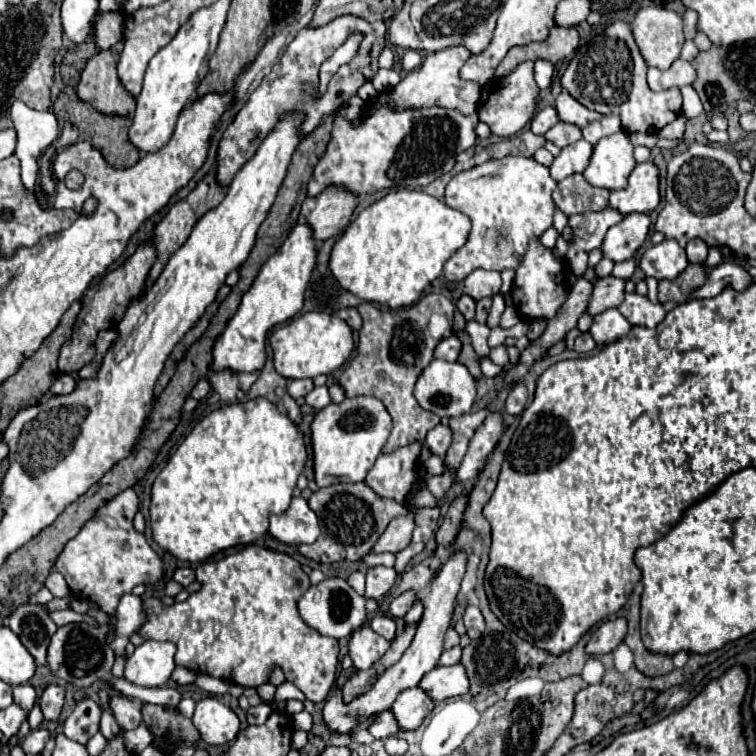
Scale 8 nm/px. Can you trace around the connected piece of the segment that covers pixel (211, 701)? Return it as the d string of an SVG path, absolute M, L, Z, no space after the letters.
M215 696L197 702L191 722L199 730L201 740L205 740L205 744L209 746L227 744L235 740L239 732L237 714Z

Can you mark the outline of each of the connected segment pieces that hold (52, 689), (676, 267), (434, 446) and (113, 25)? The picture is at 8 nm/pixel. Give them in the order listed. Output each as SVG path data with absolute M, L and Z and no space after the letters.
M57 684L47 686L43 696L39 698L39 706L41 706L43 718L45 720L57 720L59 714L61 714L63 702L65 702L65 688L61 688Z
M663 240L661 244L655 244L645 250L639 262L641 270L645 276L653 276L657 280L673 280L677 278L687 266L687 256L685 250L677 244L677 240Z
M437 424L435 428L431 428L431 432L427 432L427 438L425 438L425 446L433 454L445 454L451 442L453 442L453 432L447 424Z
M103 12L97 16L91 40L97 44L97 48L107 50L123 36L123 14L117 12Z

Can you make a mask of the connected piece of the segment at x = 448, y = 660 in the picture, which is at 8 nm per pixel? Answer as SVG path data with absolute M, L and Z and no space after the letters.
M455 646L451 650L445 650L439 658L439 666L453 666L461 660L461 646Z

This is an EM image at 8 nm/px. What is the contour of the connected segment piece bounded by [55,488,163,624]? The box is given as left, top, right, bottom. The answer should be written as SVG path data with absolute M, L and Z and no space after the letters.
M127 488L125 492L117 494L109 502L105 502L93 514L93 518L85 522L85 526L79 530L79 534L65 544L63 552L55 560L55 570L59 574L63 574L63 578L67 580L71 596L95 602L105 614L109 614L111 624L115 624L115 610L117 610L117 604L119 604L123 594L131 592L137 584L155 584L163 576L163 562L161 562L161 558L147 544L145 536L133 528L133 518L137 514L137 510L139 510L139 498L137 498L133 488Z

